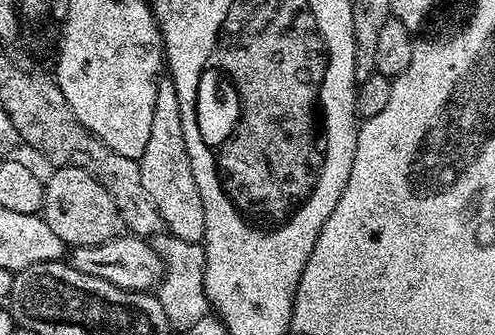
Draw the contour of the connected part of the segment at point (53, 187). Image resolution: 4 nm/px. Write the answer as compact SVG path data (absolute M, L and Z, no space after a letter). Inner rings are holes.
M59 167L52 173L55 174L46 178L43 187L41 216L64 246L100 245L116 236L119 212L113 207L113 199L109 199L109 191L105 191L89 171L81 171L81 167Z

